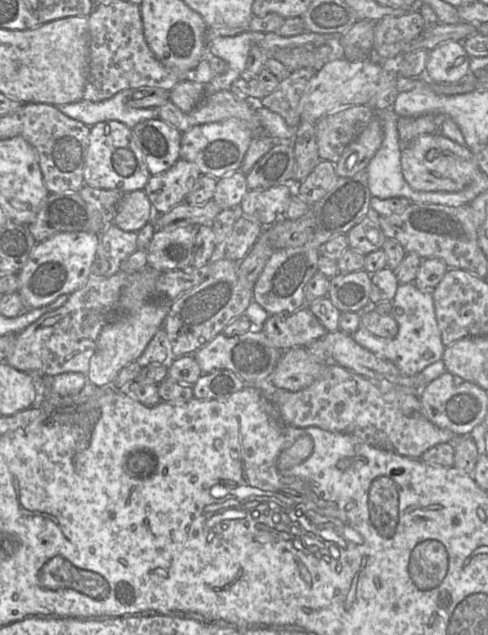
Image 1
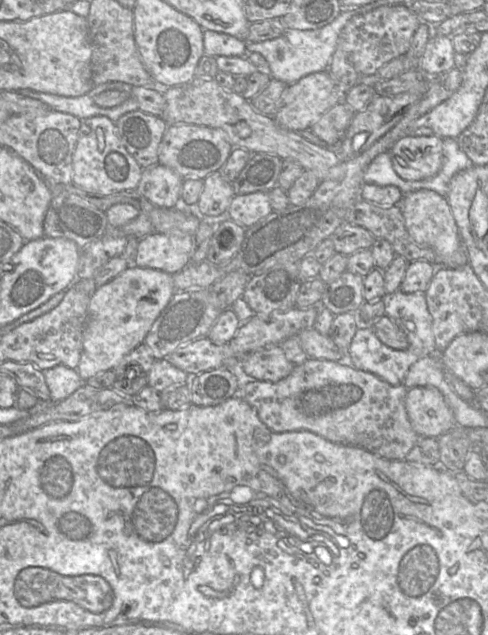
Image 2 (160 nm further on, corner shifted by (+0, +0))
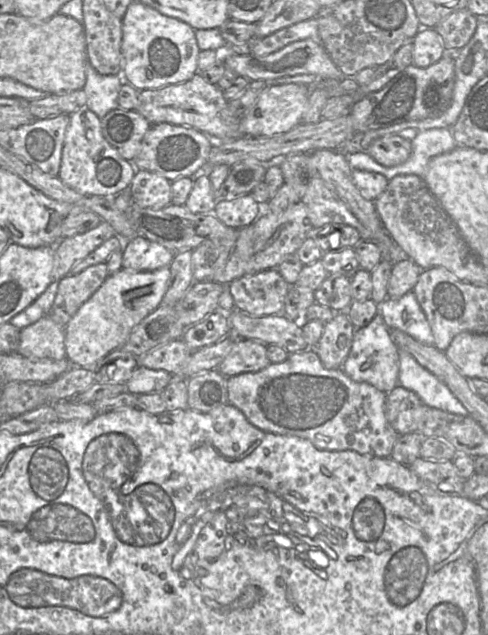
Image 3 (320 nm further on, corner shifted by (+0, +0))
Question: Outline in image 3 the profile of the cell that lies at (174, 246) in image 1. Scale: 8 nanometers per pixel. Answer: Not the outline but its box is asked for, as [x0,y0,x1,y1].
[122,234,175,271]

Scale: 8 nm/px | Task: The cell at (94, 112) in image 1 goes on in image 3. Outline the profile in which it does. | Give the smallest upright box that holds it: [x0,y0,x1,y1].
[82,62,123,119]

